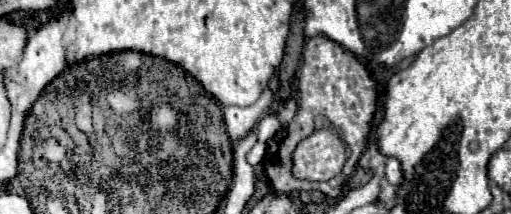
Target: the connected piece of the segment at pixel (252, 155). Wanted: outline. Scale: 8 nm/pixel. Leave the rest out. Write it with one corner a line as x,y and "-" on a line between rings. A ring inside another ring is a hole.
258,140
249,152
247,160
252,166
257,167
262,162
262,159
266,154
266,144
267,142
260,142
260,140

